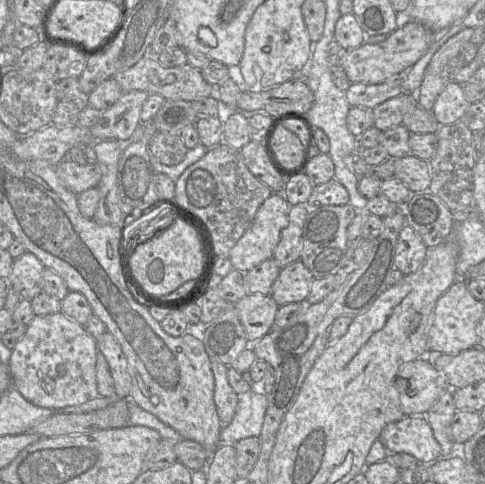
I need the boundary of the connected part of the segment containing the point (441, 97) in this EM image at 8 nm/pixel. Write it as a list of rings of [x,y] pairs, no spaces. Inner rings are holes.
[[[448,81],[436,98],[431,112],[440,126],[449,125],[460,121],[469,105],[463,85]]]

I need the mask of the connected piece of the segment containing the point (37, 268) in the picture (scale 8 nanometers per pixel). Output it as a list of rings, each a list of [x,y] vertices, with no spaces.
[[[31,252],[14,259],[12,270],[6,279],[9,287],[19,292],[21,299],[32,300],[41,292],[40,279],[45,267]]]

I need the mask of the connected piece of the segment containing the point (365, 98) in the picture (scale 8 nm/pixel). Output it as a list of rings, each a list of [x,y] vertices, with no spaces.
[[[401,77],[392,78],[379,84],[353,83],[345,91],[351,107],[373,109],[388,99],[404,93]]]

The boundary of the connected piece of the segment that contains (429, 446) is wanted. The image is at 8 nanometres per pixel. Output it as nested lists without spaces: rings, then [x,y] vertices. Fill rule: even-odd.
[[[405,416],[387,424],[379,440],[389,451],[409,454],[421,463],[435,463],[441,455],[430,424],[421,418]]]

